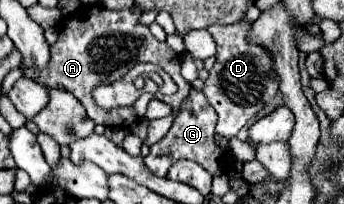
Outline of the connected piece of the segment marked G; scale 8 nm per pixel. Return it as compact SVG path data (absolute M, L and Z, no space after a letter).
M192 89L190 91L190 97L192 97L192 105L182 111L170 131L166 133L166 137L162 137L158 143L154 143L150 147L150 153L144 157L144 163L146 167L150 169L150 173L154 173L156 177L164 177L170 169L172 163L176 163L178 159L192 159L200 165L204 165L210 173L218 173L220 169L224 169L224 157L222 157L222 151L214 145L214 127L216 127L216 111L212 109L212 105L208 103L208 99L204 97L202 91L196 91Z

